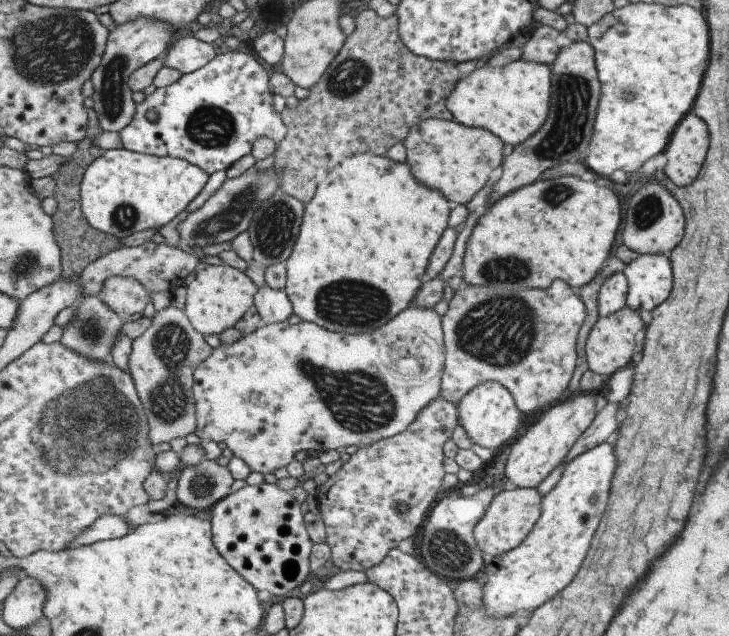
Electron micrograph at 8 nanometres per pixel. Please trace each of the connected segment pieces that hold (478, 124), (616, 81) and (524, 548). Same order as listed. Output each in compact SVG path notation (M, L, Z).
M523 58L499 68L485 64L487 62L481 62L471 74L465 74L455 82L453 92L447 96L447 108L455 122L469 128L485 128L485 132L491 132L501 138L503 144L515 148L545 124L551 98L551 68Z
M637 2L591 24L587 42L595 52L601 94L585 168L599 176L615 170L635 176L645 160L667 148L677 122L693 104L707 64L707 24L691 6Z
M605 442L579 454L563 468L557 484L541 498L541 514L529 536L515 550L485 564L479 574L479 578L485 574L485 582L481 582L481 604L489 620L507 620L521 612L531 612L575 578L603 516L613 470L613 448Z

